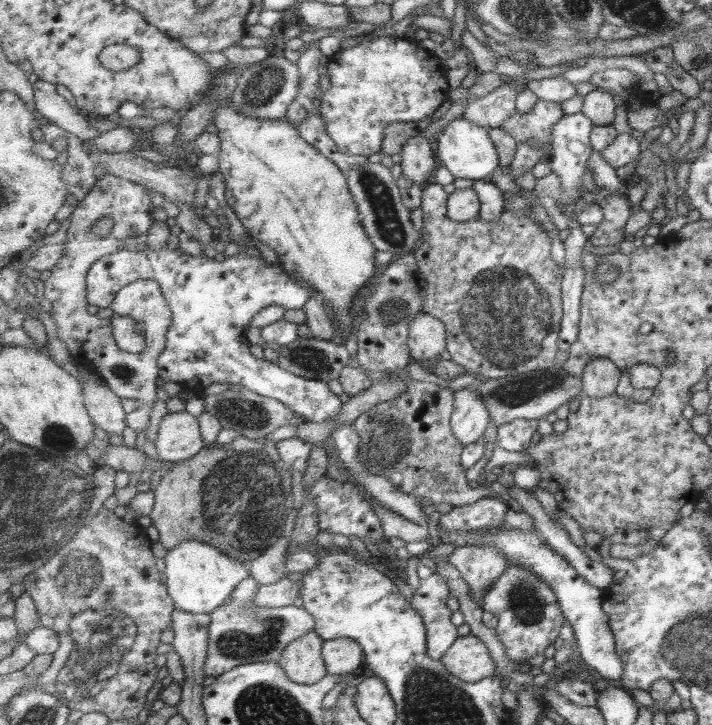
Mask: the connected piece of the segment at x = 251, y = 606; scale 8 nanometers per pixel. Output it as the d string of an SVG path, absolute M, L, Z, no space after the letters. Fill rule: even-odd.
M252 576L247 578L235 594L212 613L214 624L210 626L210 655L205 664L207 676L217 678L243 664L254 664L256 661L279 663L284 651L295 640L316 631L319 626L316 617L305 606L259 607L255 598L260 585Z

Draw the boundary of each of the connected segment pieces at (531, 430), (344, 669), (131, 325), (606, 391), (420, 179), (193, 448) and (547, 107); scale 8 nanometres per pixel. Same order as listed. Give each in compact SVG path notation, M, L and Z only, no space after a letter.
M516 419L511 423L504 423L498 429L499 444L512 452L526 451L533 445L532 440L538 428L540 428L538 420Z
M354 639L329 640L323 648L328 670L332 675L347 675L365 671L364 647Z
M115 314L112 319L115 337L124 350L140 354L148 348L146 329L138 319L120 314Z
M594 359L586 364L581 378L583 395L587 398L604 398L615 394L621 370L610 359Z
M424 136L412 138L403 149L404 174L423 187L432 183L437 155L430 139Z
M186 411L168 412L157 438L159 456L173 463L194 459L207 447L199 417Z
M539 99L536 108L527 113L516 113L504 124L504 130L512 134L520 143L546 143L544 147L552 150L552 132L554 126L564 116L559 102Z

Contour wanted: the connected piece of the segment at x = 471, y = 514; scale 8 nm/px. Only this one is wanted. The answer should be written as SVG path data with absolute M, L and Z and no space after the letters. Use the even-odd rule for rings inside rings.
M486 498L467 506L454 507L453 510L437 516L442 529L450 532L476 531L487 528L506 528L506 514L510 506L498 498Z

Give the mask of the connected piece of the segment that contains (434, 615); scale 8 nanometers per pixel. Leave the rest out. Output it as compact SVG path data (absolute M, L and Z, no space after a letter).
M437 572L421 581L412 603L427 622L429 652L436 660L444 655L460 638L458 626L452 622L448 606L451 590L449 582Z

